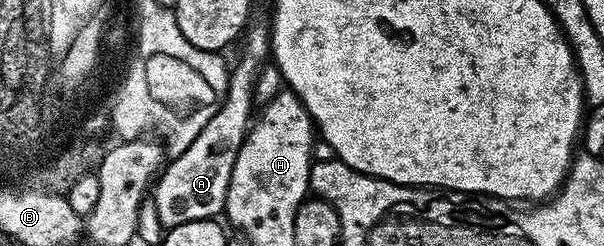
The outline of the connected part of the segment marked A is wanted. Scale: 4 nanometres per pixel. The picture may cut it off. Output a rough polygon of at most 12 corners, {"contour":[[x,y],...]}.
{"contour":[[256,19],[219,109],[152,188],[163,229],[219,217],[271,55]]}

